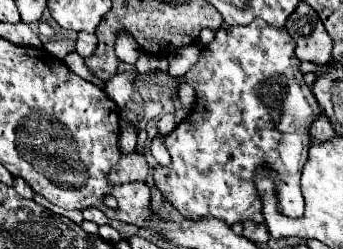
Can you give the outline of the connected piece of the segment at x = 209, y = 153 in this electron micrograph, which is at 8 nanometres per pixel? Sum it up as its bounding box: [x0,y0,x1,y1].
[154,19,320,227]

